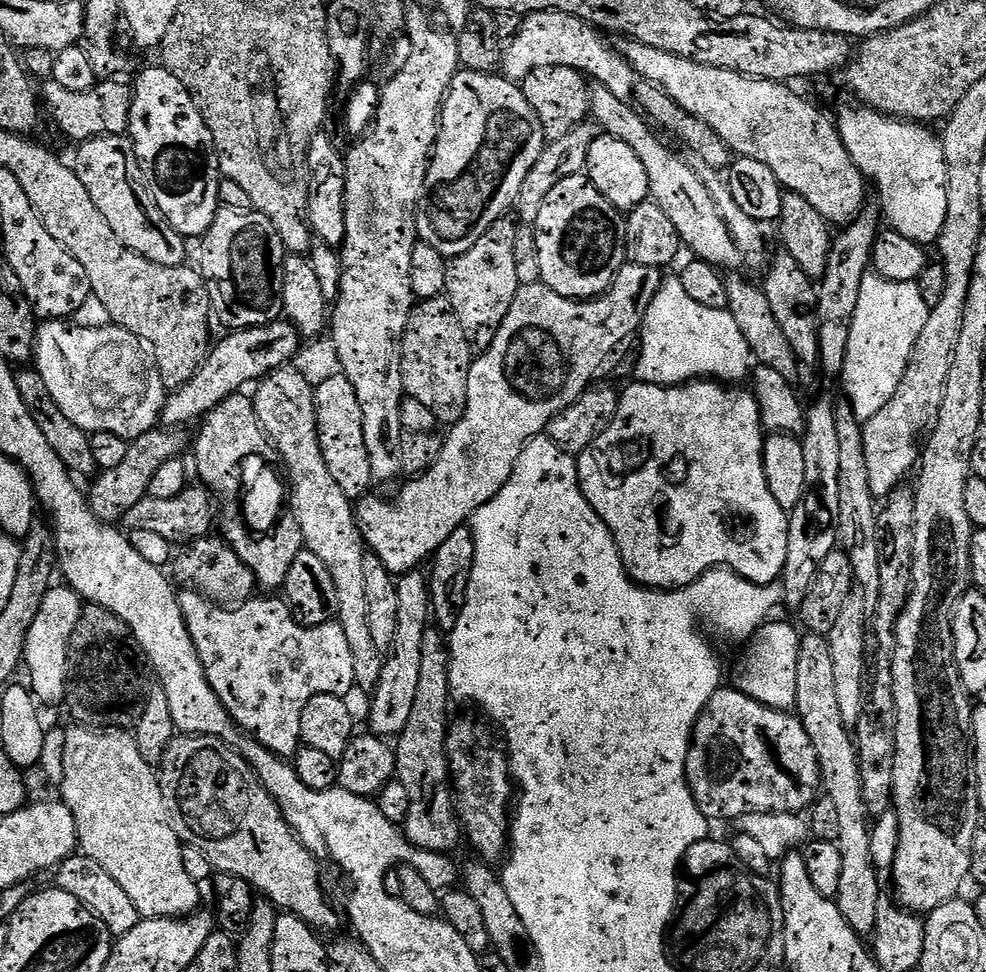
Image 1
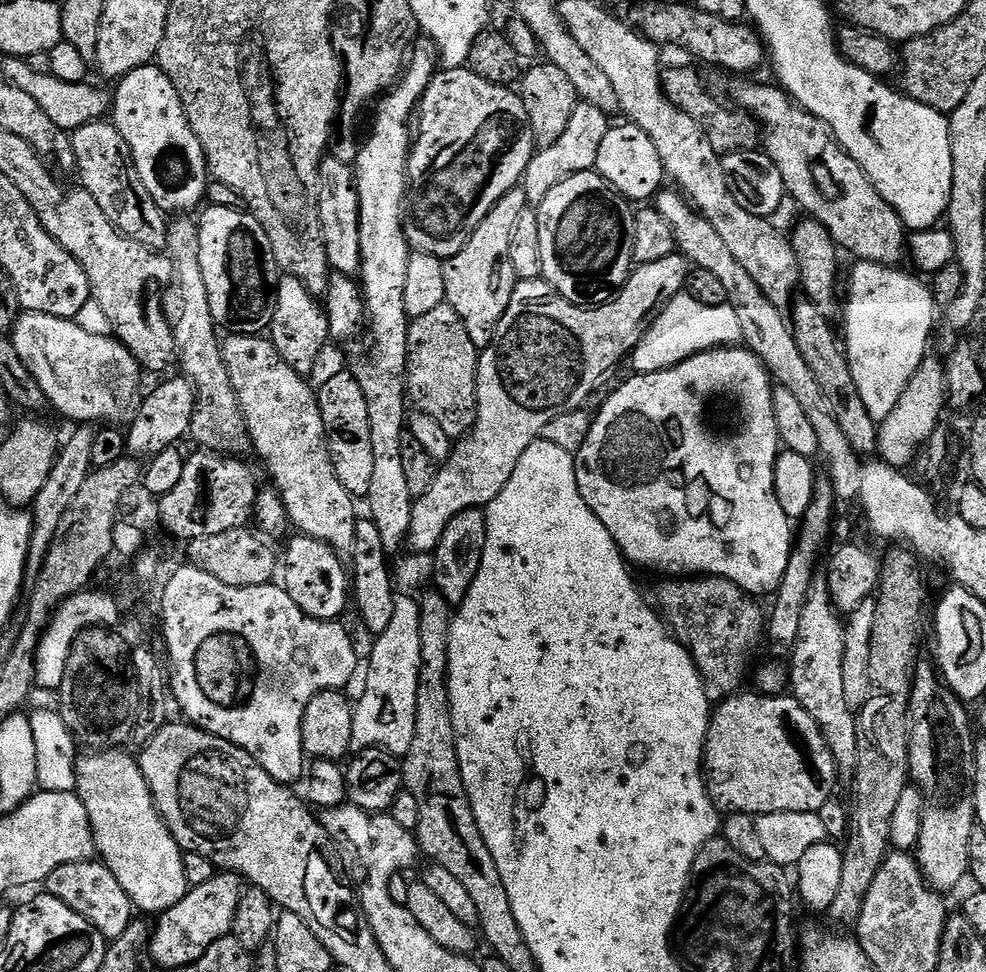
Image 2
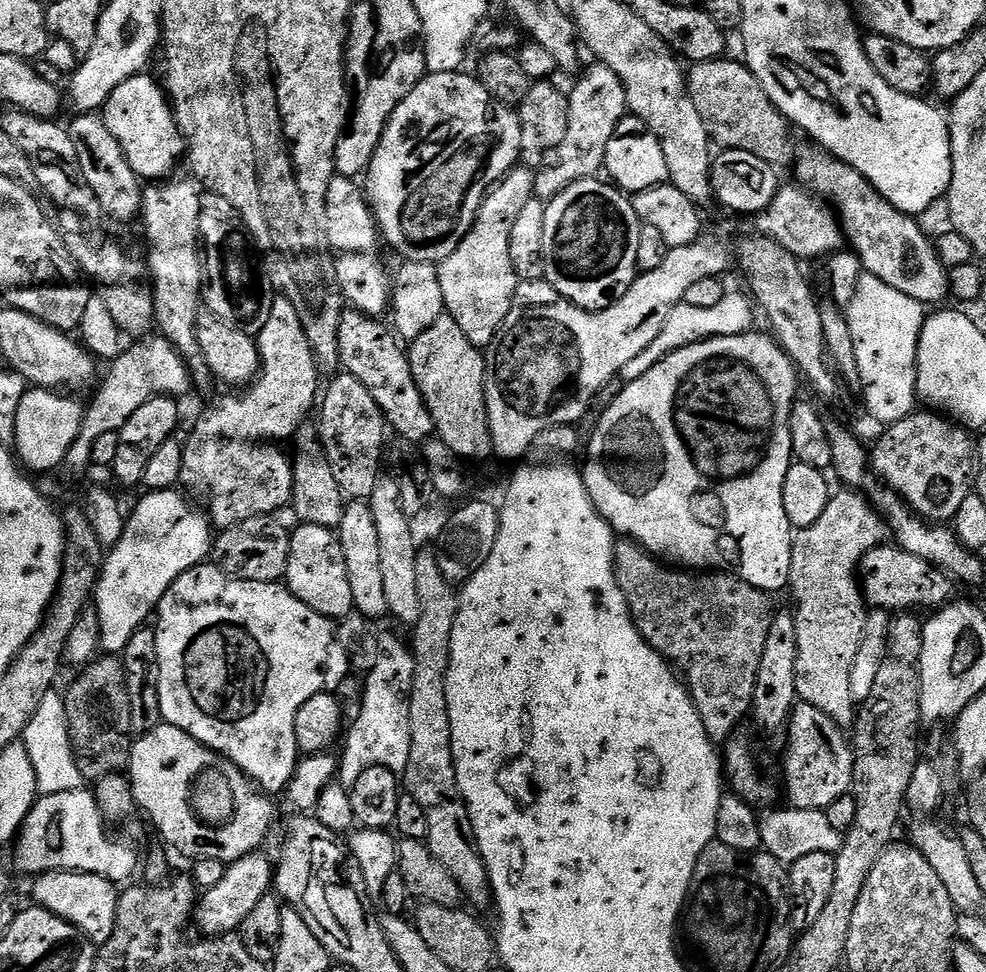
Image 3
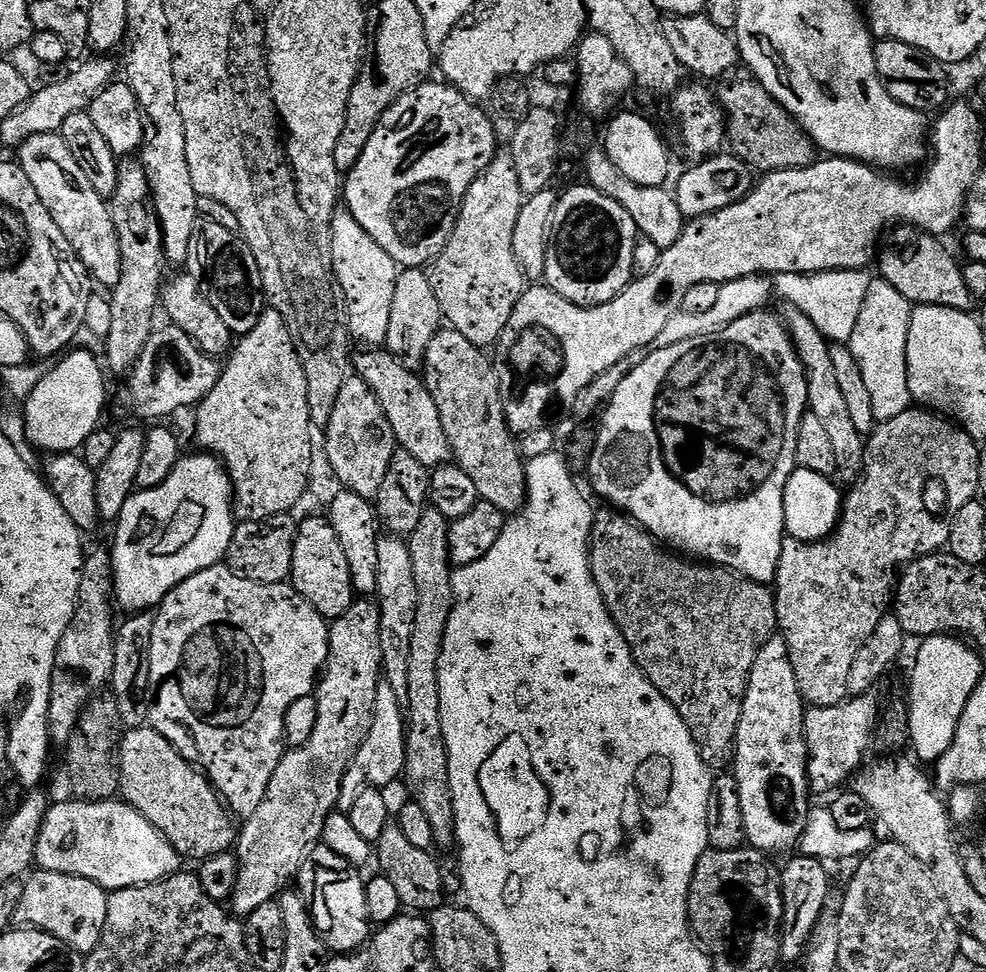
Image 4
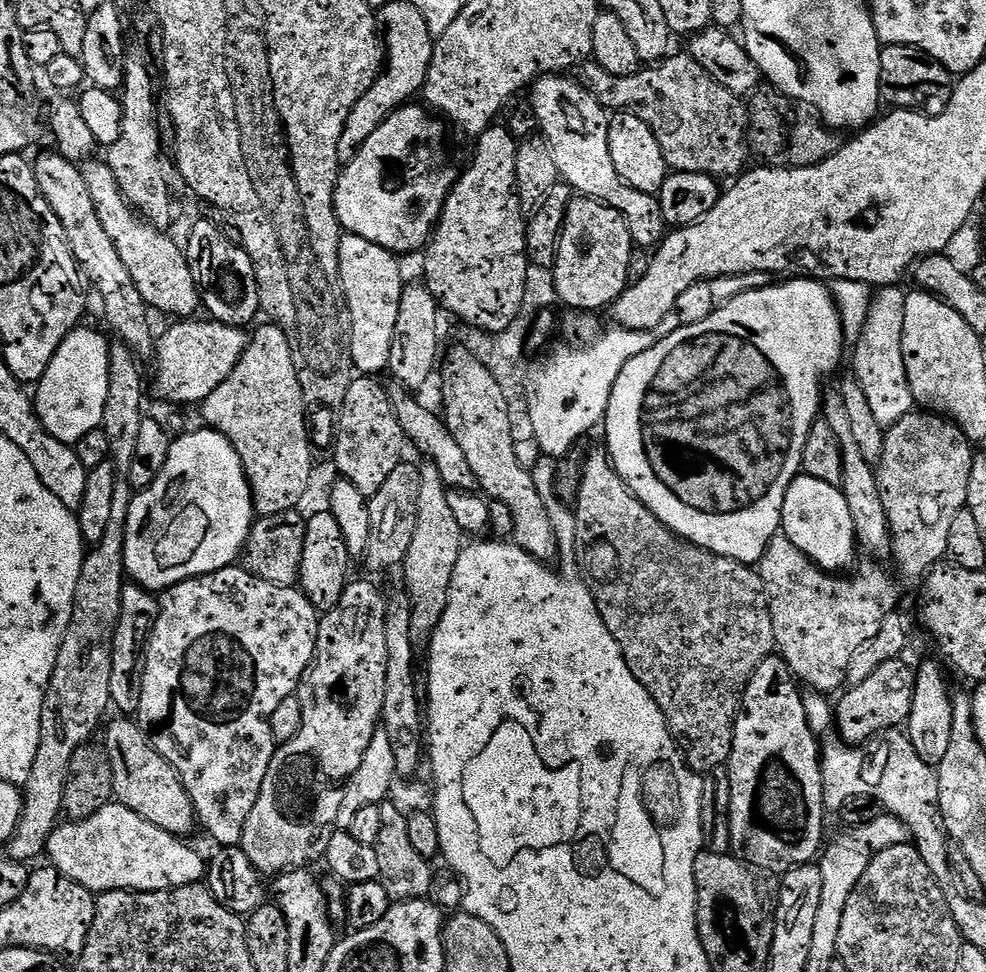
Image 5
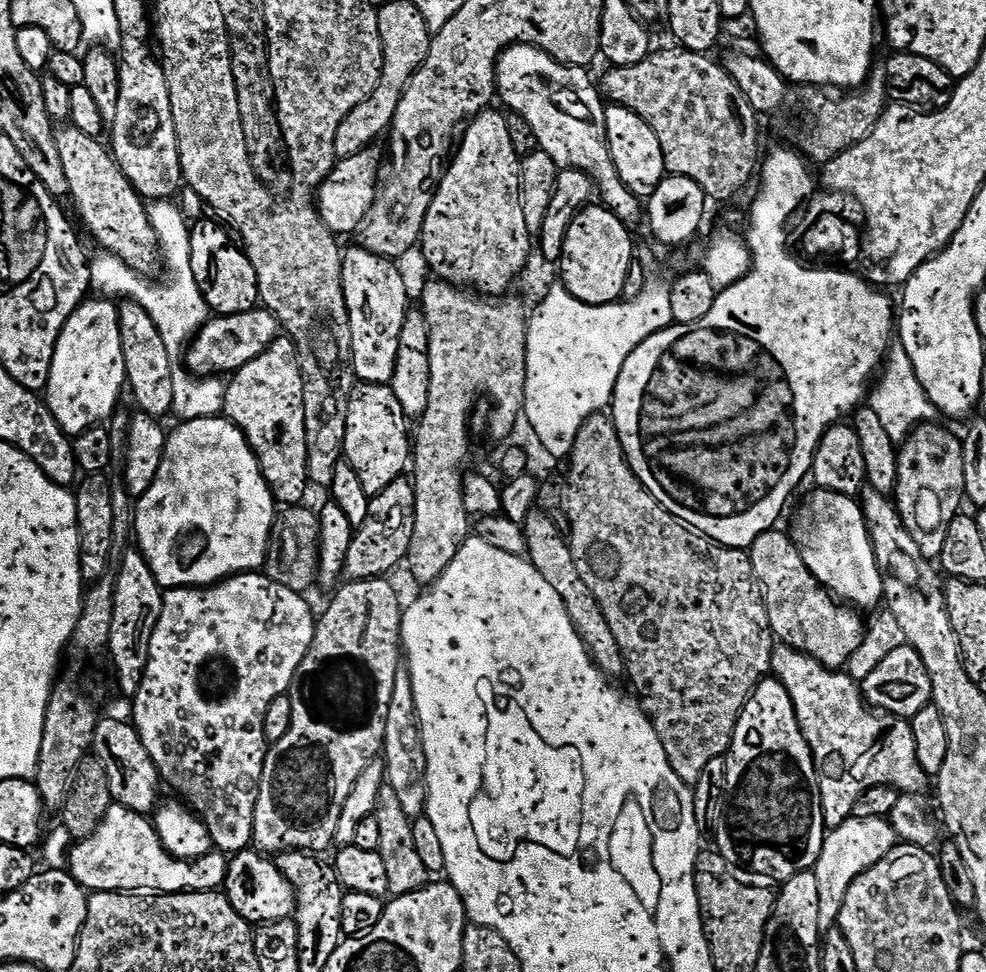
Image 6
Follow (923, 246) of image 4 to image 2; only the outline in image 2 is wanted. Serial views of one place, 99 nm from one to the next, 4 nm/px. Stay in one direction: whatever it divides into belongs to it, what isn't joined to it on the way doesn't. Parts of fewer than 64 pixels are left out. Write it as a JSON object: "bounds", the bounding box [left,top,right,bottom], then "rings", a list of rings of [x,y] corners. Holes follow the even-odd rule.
{"bounds":[735,84,906,265],"rings":[[[744,84],[737,90],[736,100],[735,103],[745,113],[750,114],[758,125],[762,133],[763,151],[782,174],[785,193],[791,198],[793,196],[808,211],[805,213],[811,219],[830,230],[836,247],[845,253],[853,252],[857,261],[869,260],[875,264],[899,265],[899,260],[906,256],[906,229],[900,215],[884,201],[882,194],[878,194],[862,166],[858,166],[858,162],[854,162],[854,158],[850,158],[850,154],[840,147],[823,122],[795,103],[779,86],[771,88],[768,84]]]}

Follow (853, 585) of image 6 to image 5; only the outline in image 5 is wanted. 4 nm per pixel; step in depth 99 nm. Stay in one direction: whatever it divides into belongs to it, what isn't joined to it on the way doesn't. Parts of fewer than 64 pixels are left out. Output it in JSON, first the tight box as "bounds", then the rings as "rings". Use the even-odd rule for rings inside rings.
{"bounds":[780,474,858,574],"rings":[[[803,474],[797,476],[786,490],[780,526],[782,534],[790,538],[790,542],[794,542],[798,550],[802,550],[802,554],[809,556],[825,572],[836,574],[841,570],[851,569],[848,567],[857,563],[858,545],[854,518],[850,518],[850,506],[846,506],[844,493],[837,485],[818,482],[818,478]]]}

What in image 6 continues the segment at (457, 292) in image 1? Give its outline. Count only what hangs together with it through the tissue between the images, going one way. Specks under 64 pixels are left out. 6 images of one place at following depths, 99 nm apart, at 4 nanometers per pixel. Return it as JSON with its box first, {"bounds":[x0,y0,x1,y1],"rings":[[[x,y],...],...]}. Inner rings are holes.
{"bounds":[418,111,534,298],"rings":[[[496,111],[480,113],[463,129],[458,147],[440,177],[436,193],[432,195],[432,205],[426,214],[418,245],[419,251],[424,251],[424,260],[435,279],[461,290],[471,290],[484,298],[503,297],[507,293],[504,291],[520,280],[534,247],[534,234],[526,226],[526,214],[520,201],[522,160],[516,156],[514,145],[510,142],[509,117],[503,111]]]}

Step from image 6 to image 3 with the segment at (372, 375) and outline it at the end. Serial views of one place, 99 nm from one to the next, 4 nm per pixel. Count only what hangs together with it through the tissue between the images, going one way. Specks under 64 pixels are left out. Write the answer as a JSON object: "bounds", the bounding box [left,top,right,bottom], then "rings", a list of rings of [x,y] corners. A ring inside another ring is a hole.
{"bounds":[326,175,392,317],"rings":[[[333,175],[330,186],[326,190],[326,230],[328,231],[328,247],[334,253],[336,261],[336,285],[340,287],[340,295],[357,312],[364,312],[368,316],[383,317],[389,311],[392,302],[392,280],[390,272],[384,269],[380,261],[380,248],[382,240],[378,235],[376,217],[373,216],[370,201],[365,189],[360,188],[355,179],[347,176]]]}

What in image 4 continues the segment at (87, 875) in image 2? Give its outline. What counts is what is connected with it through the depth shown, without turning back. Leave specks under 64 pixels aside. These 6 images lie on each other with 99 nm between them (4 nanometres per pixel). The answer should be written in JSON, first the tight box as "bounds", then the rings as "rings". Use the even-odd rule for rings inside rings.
{"bounds":[15,870,108,954],"rings":[[[36,870],[24,880],[15,923],[21,928],[36,928],[54,934],[54,938],[66,942],[75,952],[87,954],[102,938],[107,905],[108,892],[101,884],[90,882],[90,878]]]}

